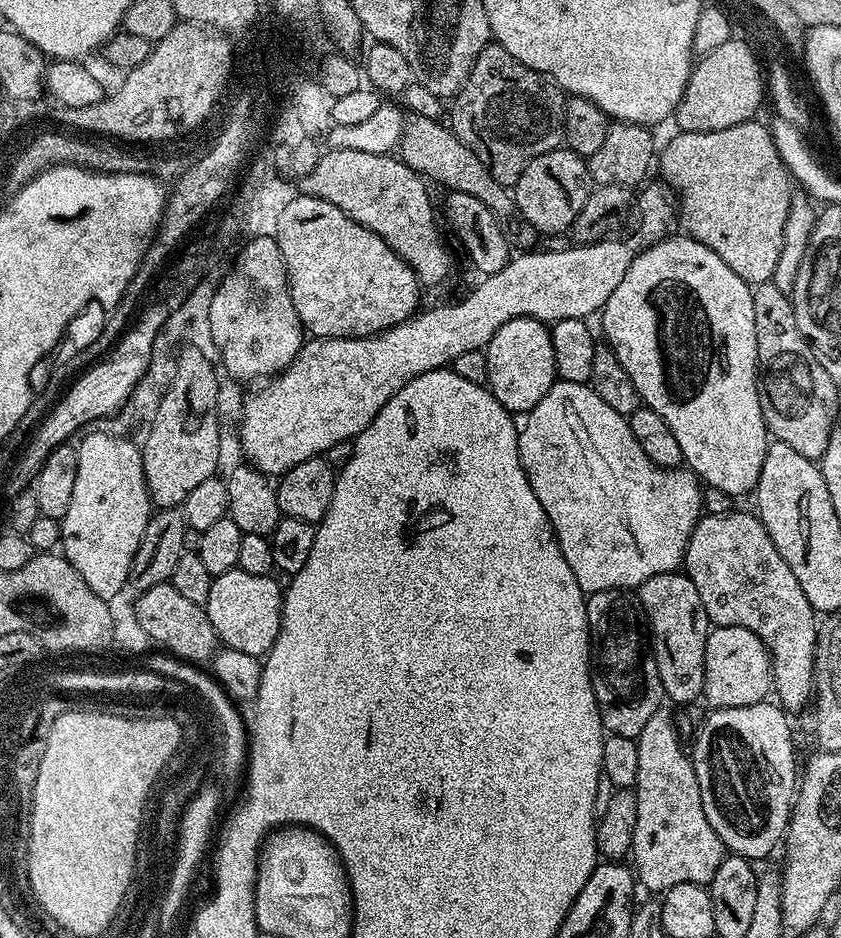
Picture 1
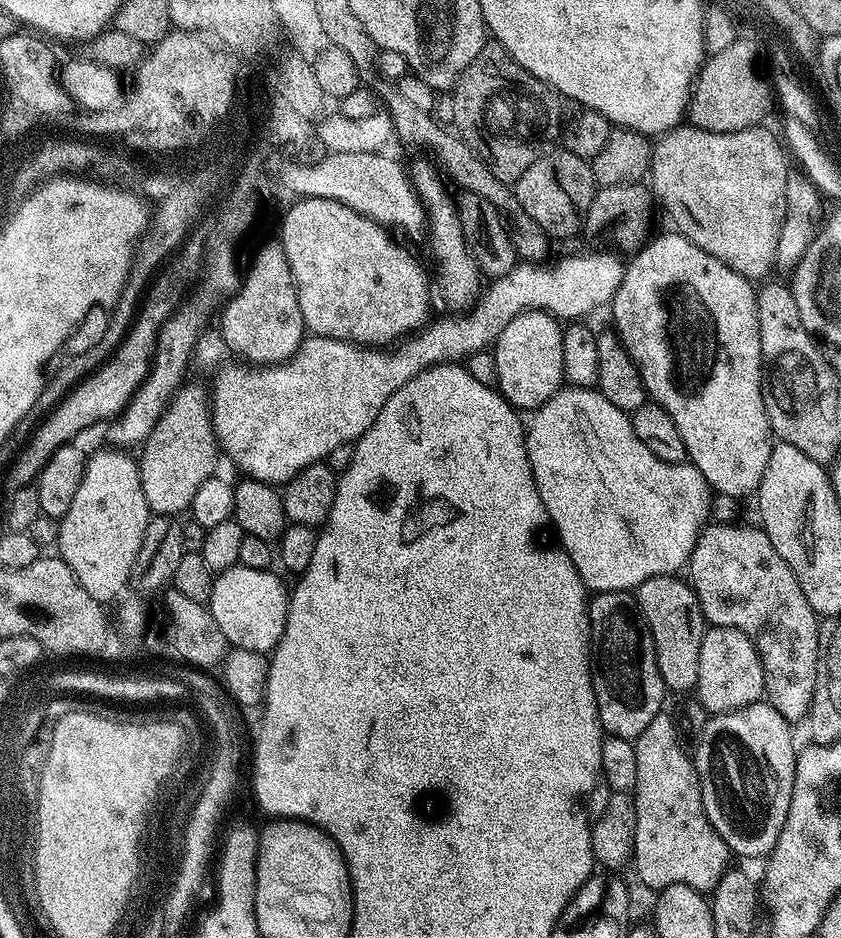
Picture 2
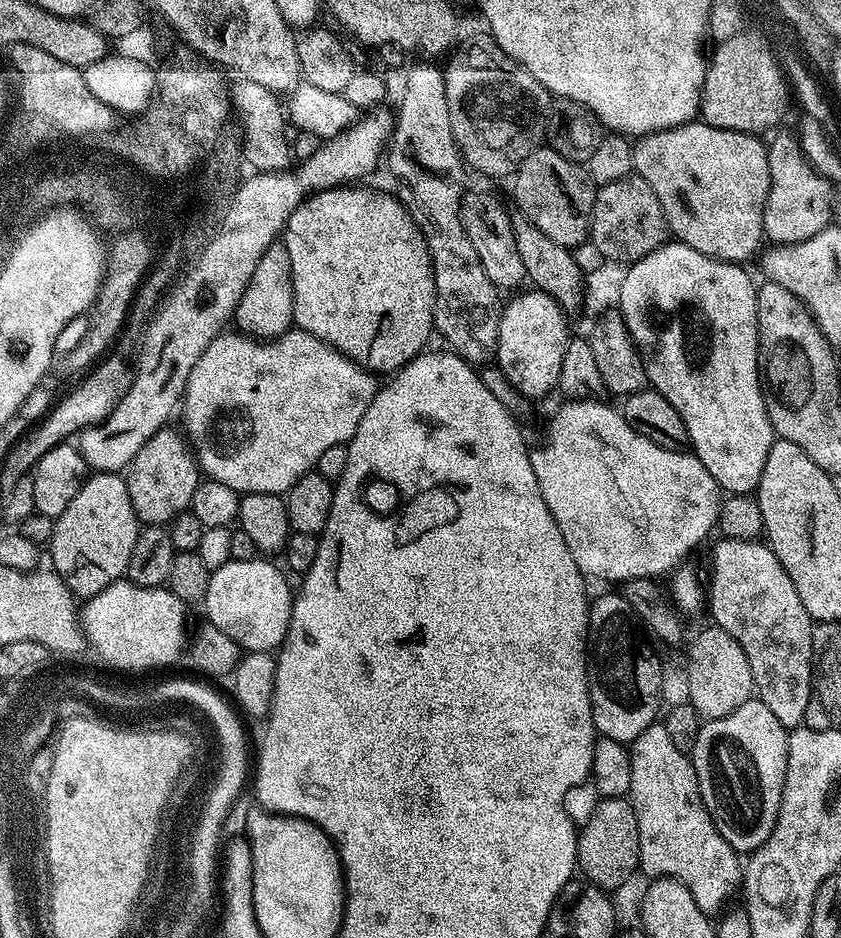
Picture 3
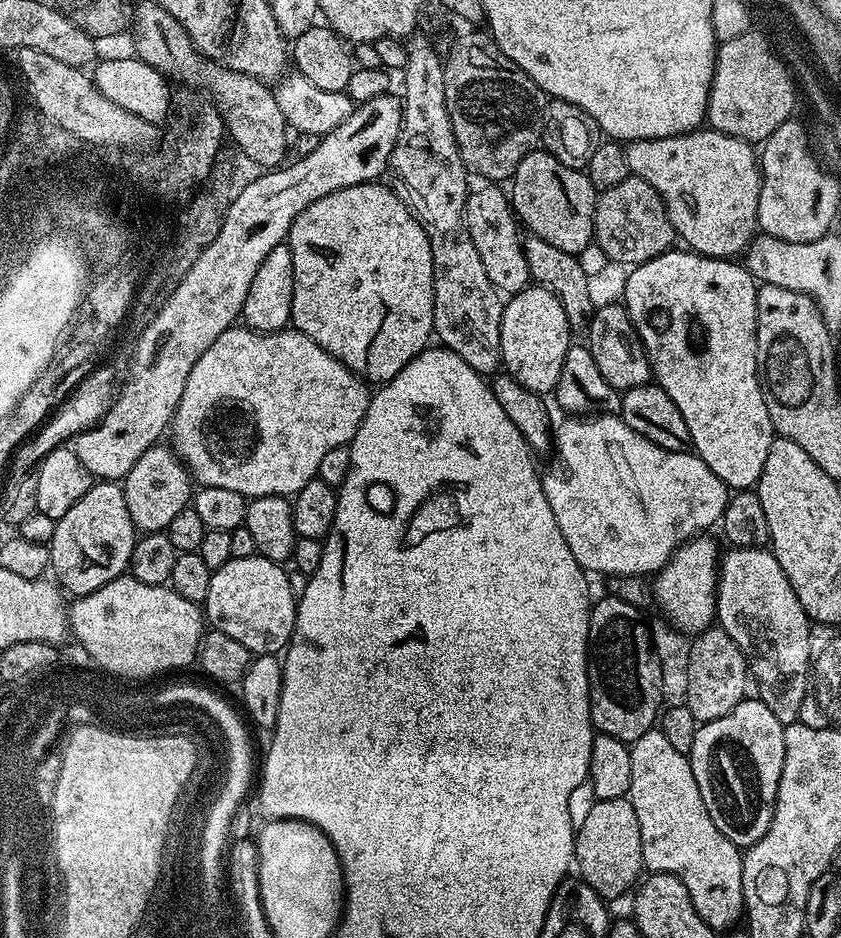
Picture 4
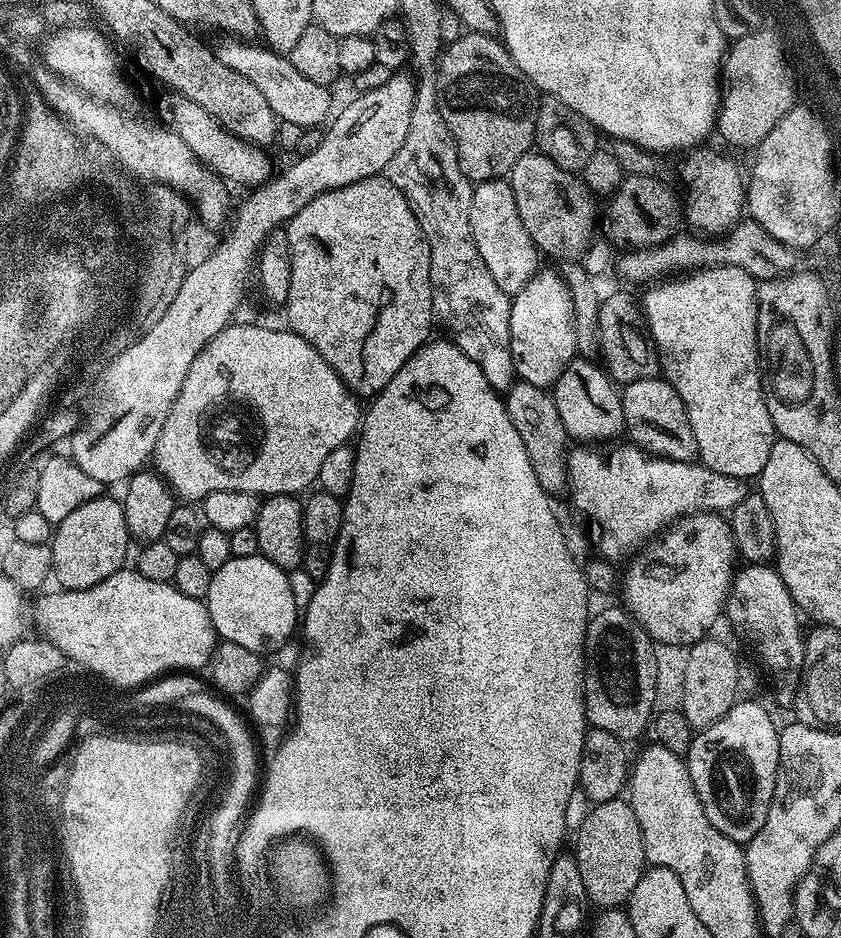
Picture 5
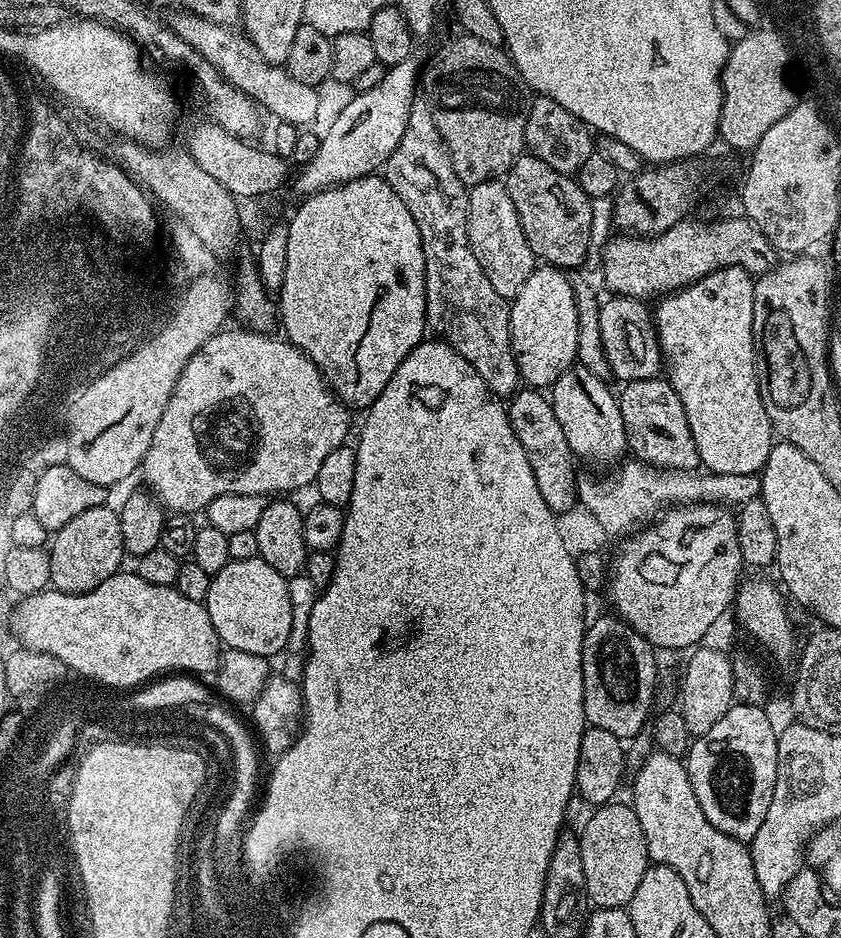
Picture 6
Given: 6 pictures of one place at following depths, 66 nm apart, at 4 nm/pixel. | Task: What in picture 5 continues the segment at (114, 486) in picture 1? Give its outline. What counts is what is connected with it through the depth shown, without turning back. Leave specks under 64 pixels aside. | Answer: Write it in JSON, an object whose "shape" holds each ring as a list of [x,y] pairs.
{"shape":[[[102,494],[90,502],[82,502],[74,514],[62,518],[62,522],[55,525],[50,543],[55,583],[70,590],[98,586],[98,582],[125,567],[127,561],[124,559],[128,556],[130,537],[123,503],[108,494]]]}

